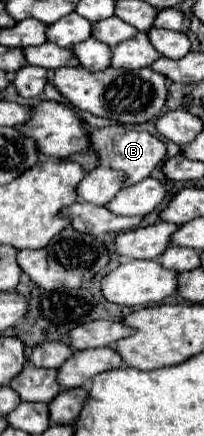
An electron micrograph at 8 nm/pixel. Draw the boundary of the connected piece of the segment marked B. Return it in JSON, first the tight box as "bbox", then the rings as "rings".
{"bbox":[89,123,167,187],"rings":[[[113,123],[109,127],[97,127],[89,133],[89,137],[91,137],[91,149],[97,153],[99,163],[125,173],[125,177],[127,177],[125,187],[131,187],[133,183],[149,177],[149,173],[161,163],[161,159],[165,157],[165,151],[167,151],[165,143],[159,137],[149,135],[147,131],[131,129],[121,123]]]}

